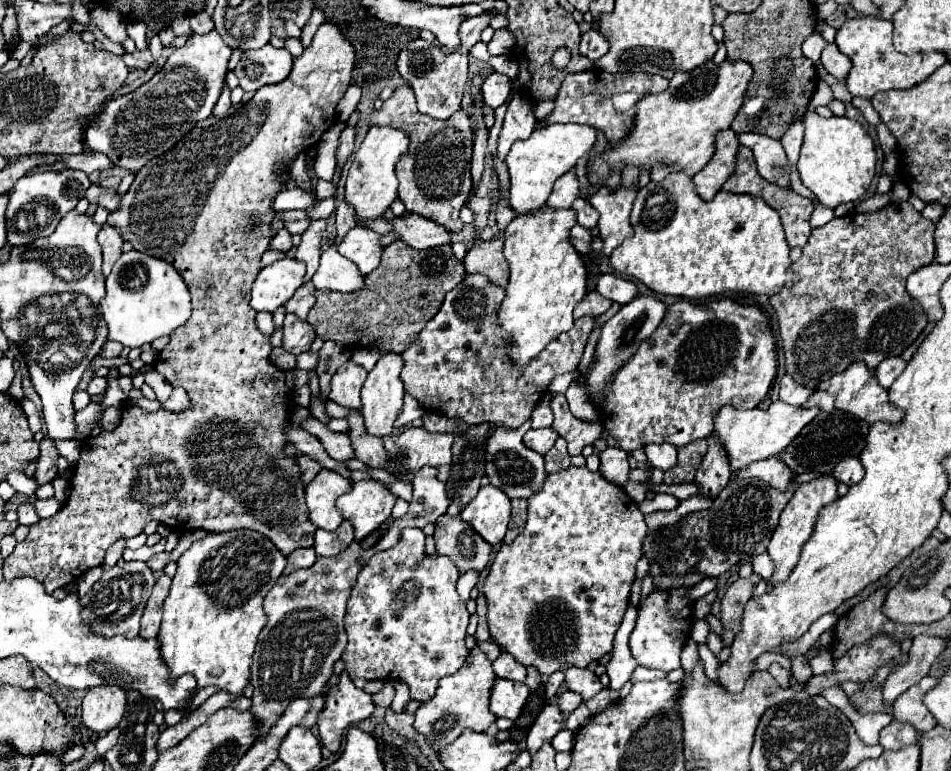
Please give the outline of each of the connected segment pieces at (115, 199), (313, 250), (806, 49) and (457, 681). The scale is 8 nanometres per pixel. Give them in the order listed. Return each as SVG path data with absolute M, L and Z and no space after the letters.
M91 184L91 188L87 188L87 200L89 200L89 204L97 204L97 206L103 206L109 212L113 212L121 204L121 194L113 188L103 188L101 184Z
M317 220L317 222L311 222L311 226L303 232L303 240L301 244L297 246L297 252L295 252L295 258L305 262L307 264L307 272L305 272L305 282L311 280L311 276L315 274L317 266L319 266L319 254L321 254L321 236L323 236L323 230L325 230L327 222L325 220Z
M813 32L805 42L803 42L803 54L813 62L817 64L819 62L819 56L823 52L823 48L827 46L827 42L823 40L823 36L819 32Z
M475 646L467 658L467 666L459 668L451 676L441 678L435 696L429 702L423 702L419 706L419 710L415 712L413 728L427 740L427 744L435 752L441 752L441 748L447 748L465 728L473 732L487 730L495 722L495 716L489 710L489 692L495 678L497 676L491 668L491 662L481 652L481 648Z

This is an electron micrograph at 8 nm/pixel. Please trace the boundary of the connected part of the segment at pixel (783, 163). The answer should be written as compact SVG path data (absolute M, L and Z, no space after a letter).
M755 132L737 134L737 140L739 144L749 146L753 150L757 164L761 164L761 176L765 180L789 188L789 162L779 140Z

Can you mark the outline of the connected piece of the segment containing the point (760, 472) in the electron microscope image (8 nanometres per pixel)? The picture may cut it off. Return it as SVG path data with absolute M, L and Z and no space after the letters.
M771 456L769 460L753 462L749 468L735 474L735 478L753 478L753 476L761 478L763 482L767 482L777 490L785 490L793 474L789 472L789 468L785 468L785 464L781 464L781 460L777 460L777 456Z

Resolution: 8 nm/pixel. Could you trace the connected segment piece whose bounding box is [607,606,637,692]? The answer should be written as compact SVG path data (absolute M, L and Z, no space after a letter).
M629 606L623 622L615 634L615 644L613 644L613 652L611 652L611 660L607 664L607 674L609 674L609 690L617 692L623 688L625 682L629 682L631 672L637 668L637 662L633 660L631 652L629 652L629 634L635 628L635 618L637 618L637 606Z

